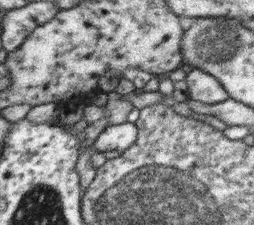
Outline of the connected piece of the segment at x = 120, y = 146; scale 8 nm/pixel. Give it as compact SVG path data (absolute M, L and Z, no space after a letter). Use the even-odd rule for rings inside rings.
M126 121L102 129L91 144L91 148L96 152L115 151L119 154L130 147L136 138L138 138L138 129L134 123Z

